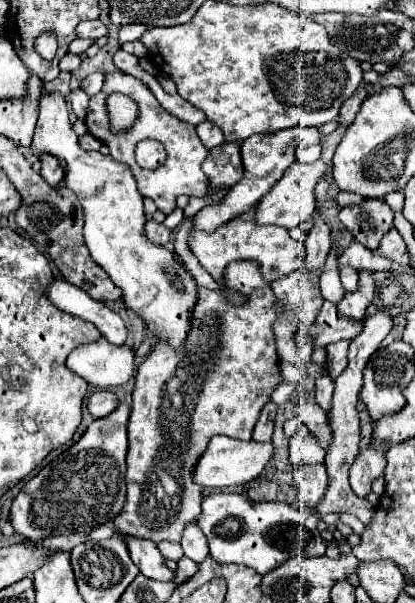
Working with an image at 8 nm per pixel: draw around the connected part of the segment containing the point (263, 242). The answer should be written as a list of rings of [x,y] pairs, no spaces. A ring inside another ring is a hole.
[[[257,204],[247,214],[241,214],[237,218],[221,224],[211,234],[207,234],[203,230],[195,230],[191,234],[189,250],[195,254],[199,264],[213,276],[215,282],[223,284],[225,268],[237,260],[255,260],[259,264],[259,272],[261,272],[265,282],[279,280],[279,278],[283,278],[283,276],[287,276],[287,274],[291,274],[303,266],[305,246],[301,242],[297,242],[295,238],[291,238],[291,234],[285,228],[257,224],[255,212],[257,212]]]

